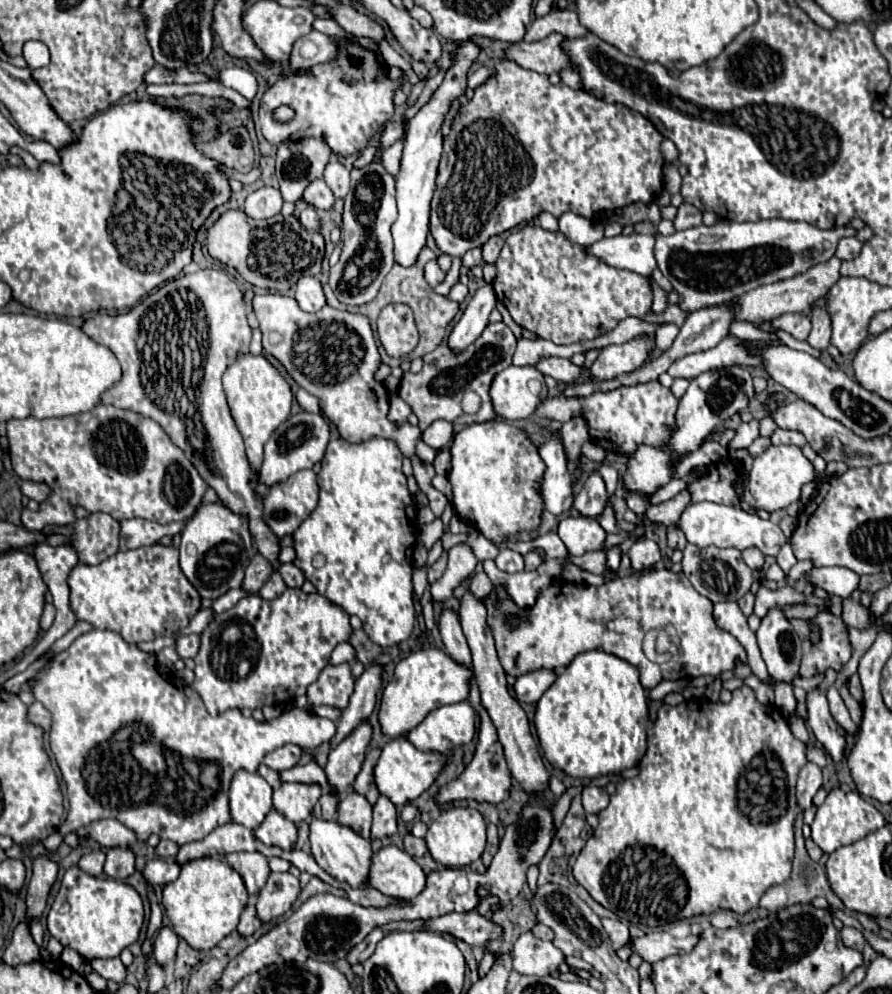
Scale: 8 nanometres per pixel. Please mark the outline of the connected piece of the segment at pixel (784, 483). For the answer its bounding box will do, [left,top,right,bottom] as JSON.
[744,445,822,513]

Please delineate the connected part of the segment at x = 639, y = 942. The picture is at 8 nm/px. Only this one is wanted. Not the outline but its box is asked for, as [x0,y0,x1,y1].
[628,933,698,963]

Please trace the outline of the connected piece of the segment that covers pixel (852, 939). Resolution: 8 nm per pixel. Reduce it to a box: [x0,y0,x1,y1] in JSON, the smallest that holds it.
[840,927,866,951]

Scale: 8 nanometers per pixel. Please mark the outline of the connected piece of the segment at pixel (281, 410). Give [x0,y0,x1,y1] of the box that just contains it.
[224,353,294,473]

